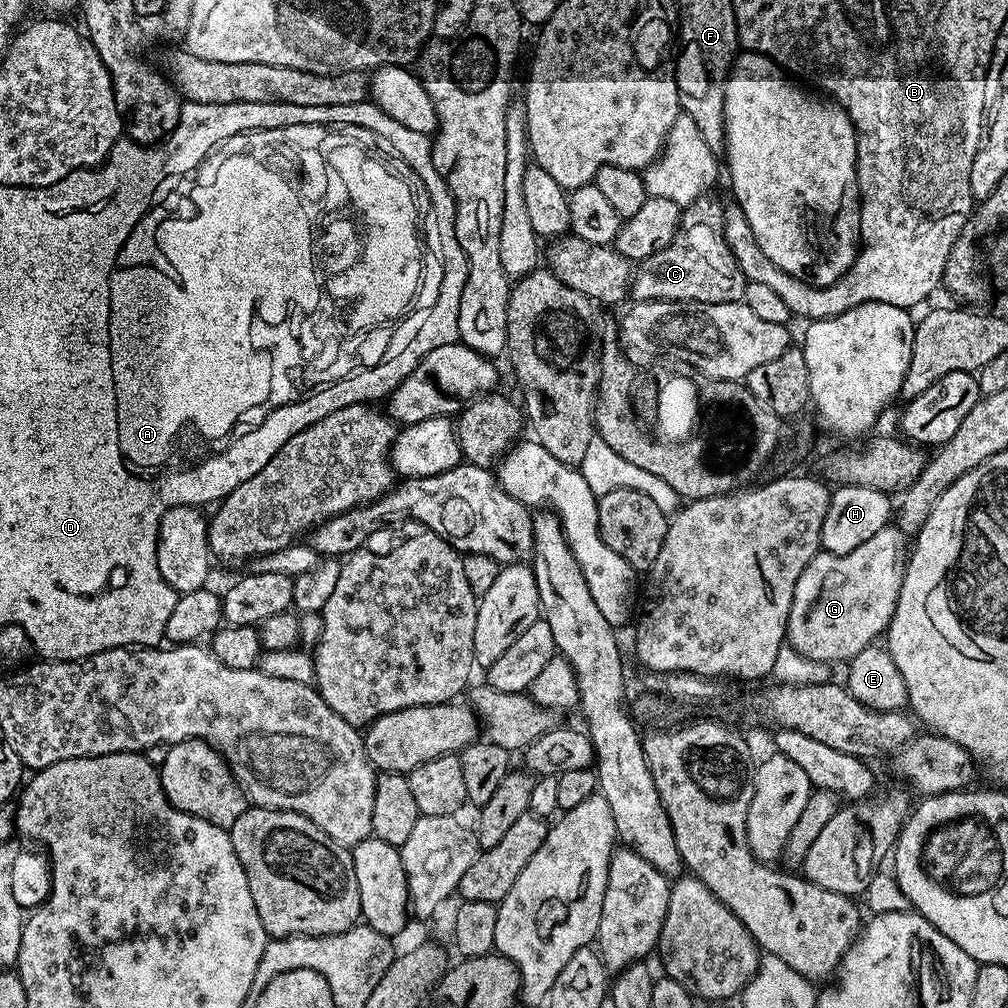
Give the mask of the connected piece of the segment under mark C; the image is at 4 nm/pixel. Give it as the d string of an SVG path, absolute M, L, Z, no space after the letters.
M694 226L688 232L677 230L670 246L639 261L638 267L632 273L631 299L636 302L693 300L699 304L735 304L743 301L746 283L744 275L734 254L726 254L729 256L724 260L706 226Z

